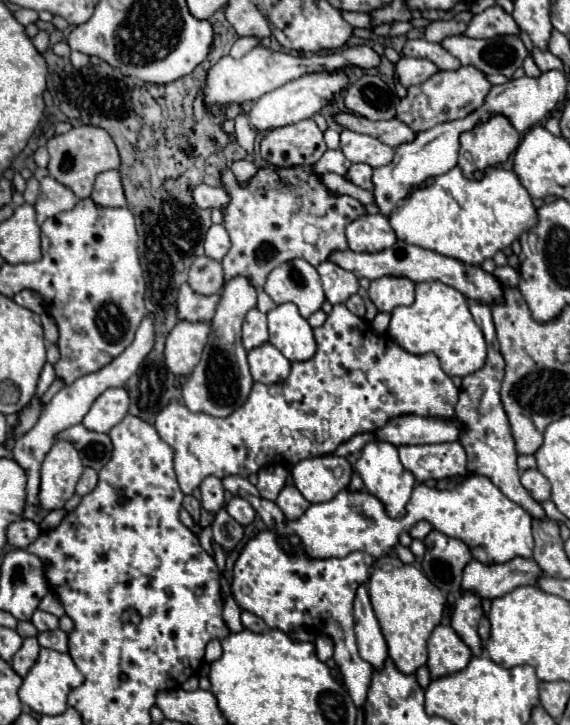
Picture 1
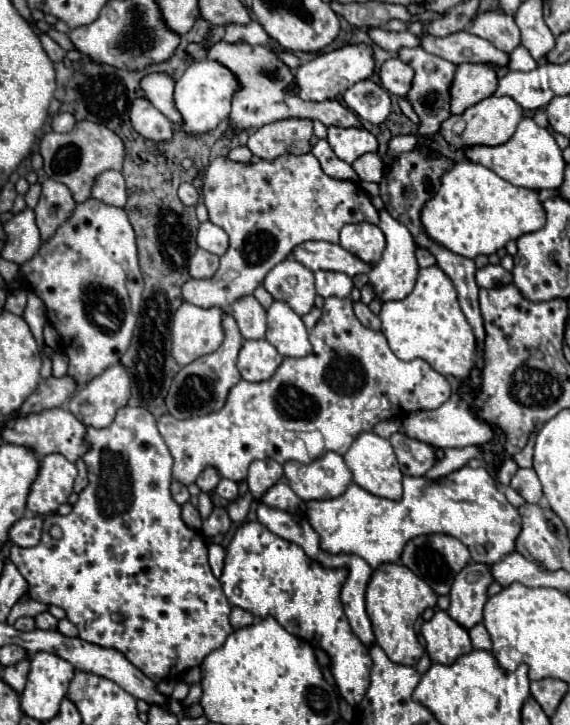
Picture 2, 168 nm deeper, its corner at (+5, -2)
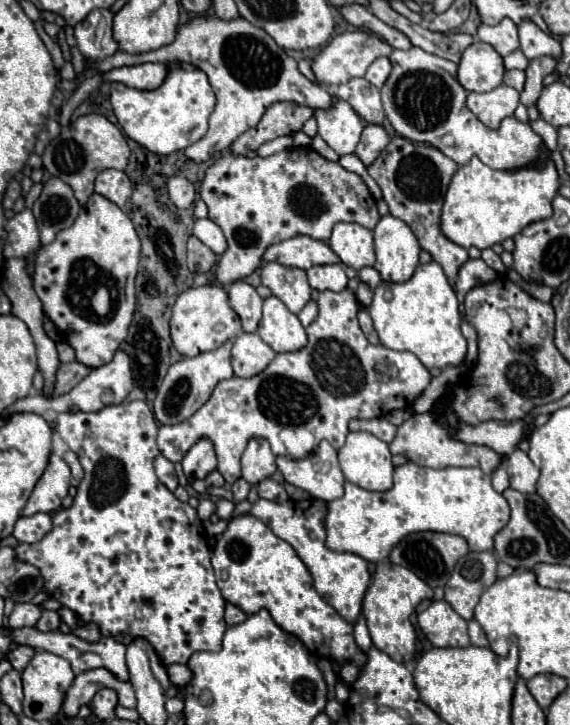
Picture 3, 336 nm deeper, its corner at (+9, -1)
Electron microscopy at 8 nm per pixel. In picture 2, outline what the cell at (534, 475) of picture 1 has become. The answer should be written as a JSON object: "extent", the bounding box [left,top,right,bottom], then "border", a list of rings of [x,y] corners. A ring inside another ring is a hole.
{"extent":[511,468,543,504],"border":[[[519,468],[511,480],[511,488],[517,490],[529,504],[537,504],[543,496],[541,482],[533,468]]]}

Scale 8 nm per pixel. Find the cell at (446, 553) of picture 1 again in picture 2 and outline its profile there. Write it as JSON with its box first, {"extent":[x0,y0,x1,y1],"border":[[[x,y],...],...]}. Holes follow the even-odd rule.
{"extent":[401,534,471,596],"border":[[[429,534],[429,536],[417,536],[413,540],[407,542],[403,554],[401,554],[401,562],[413,570],[419,578],[423,578],[439,596],[449,594],[451,584],[455,580],[455,576],[469,564],[471,556],[467,546],[463,546],[463,542],[459,542],[453,536],[447,534]]]}

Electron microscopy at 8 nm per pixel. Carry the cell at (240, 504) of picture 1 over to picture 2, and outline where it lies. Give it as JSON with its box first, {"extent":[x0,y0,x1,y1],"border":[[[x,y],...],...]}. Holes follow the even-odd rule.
{"extent":[227,492,253,522],"border":[[[247,492],[247,494],[243,494],[239,500],[231,502],[231,504],[227,506],[227,514],[229,514],[229,518],[231,518],[233,522],[245,522],[251,502],[253,502],[253,498],[251,498],[251,494],[249,494],[249,492]]]}

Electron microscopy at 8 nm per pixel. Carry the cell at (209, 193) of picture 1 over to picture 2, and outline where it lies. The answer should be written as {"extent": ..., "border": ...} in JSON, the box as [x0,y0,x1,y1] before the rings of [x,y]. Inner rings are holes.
{"extent":[179,184,199,206],"border":[[[181,184],[179,198],[181,198],[181,202],[185,206],[195,206],[197,200],[199,200],[199,192],[197,192],[197,188],[193,184]]]}

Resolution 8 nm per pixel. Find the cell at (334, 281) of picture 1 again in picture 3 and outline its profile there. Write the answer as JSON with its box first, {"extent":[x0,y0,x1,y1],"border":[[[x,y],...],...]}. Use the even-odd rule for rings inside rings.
{"extent":[307,265,347,291],"border":[[[315,265],[307,271],[307,277],[317,291],[343,291],[347,287],[347,275],[341,265]]]}

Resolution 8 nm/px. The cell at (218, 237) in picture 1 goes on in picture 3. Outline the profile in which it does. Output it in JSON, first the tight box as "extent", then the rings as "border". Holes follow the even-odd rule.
{"extent":[193,219,227,255],"border":[[[197,219],[195,227],[193,227],[193,235],[197,239],[201,239],[217,255],[221,255],[227,249],[227,241],[225,241],[221,227],[215,225],[211,219]]]}

